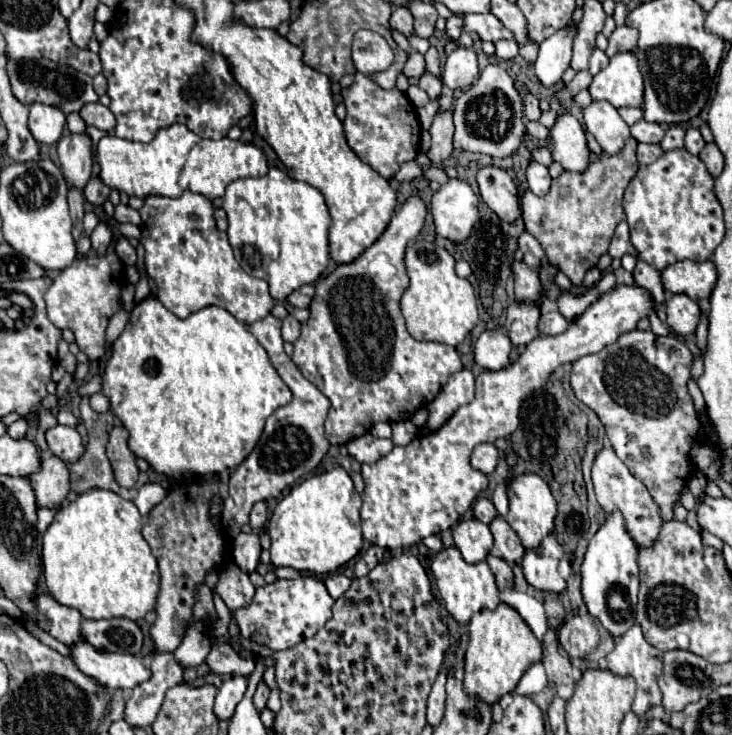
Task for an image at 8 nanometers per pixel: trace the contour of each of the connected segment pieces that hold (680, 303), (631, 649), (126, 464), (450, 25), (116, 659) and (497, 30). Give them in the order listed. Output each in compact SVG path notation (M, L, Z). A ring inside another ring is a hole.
M675 294L667 300L665 306L667 306L667 326L677 336L687 336L695 332L701 318L701 310L695 300L691 300L685 294Z
M635 624L625 636L621 636L613 648L611 654L607 654L607 670L611 670L615 676L631 676L635 682L637 682L637 696L635 696L635 702L633 702L633 714L635 716L645 716L645 712L651 708L651 706L657 706L661 704L661 690L657 686L657 678L663 670L663 652L655 646L651 646L639 624Z
M115 426L109 432L109 442L107 442L107 456L113 466L115 480L121 488L133 488L137 482L137 464L135 464L135 454L127 446L129 432L123 426Z
M451 16L451 18L447 18L447 36L449 36L451 40L459 40L461 28L463 28L461 16Z
M89 642L71 646L71 654L83 674L97 678L109 688L135 688L151 678L151 670L133 654L103 652L93 648Z
M491 12L487 14L471 14L463 16L465 18L465 30L467 32L477 32L483 42L497 42L497 40L513 40L513 32L503 26L503 22L493 16Z

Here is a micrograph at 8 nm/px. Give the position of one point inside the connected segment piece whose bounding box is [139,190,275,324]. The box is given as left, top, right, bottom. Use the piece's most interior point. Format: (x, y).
(192, 263)

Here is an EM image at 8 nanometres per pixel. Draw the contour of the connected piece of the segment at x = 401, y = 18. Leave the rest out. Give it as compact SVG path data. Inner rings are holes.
M395 8L391 14L391 28L401 32L403 36L413 36L415 28L413 28L413 16L407 8Z

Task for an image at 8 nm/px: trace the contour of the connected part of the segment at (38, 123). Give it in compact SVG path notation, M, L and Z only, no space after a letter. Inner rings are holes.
M33 104L29 108L29 130L39 144L53 144L61 138L65 126L65 116L59 108L45 104Z

